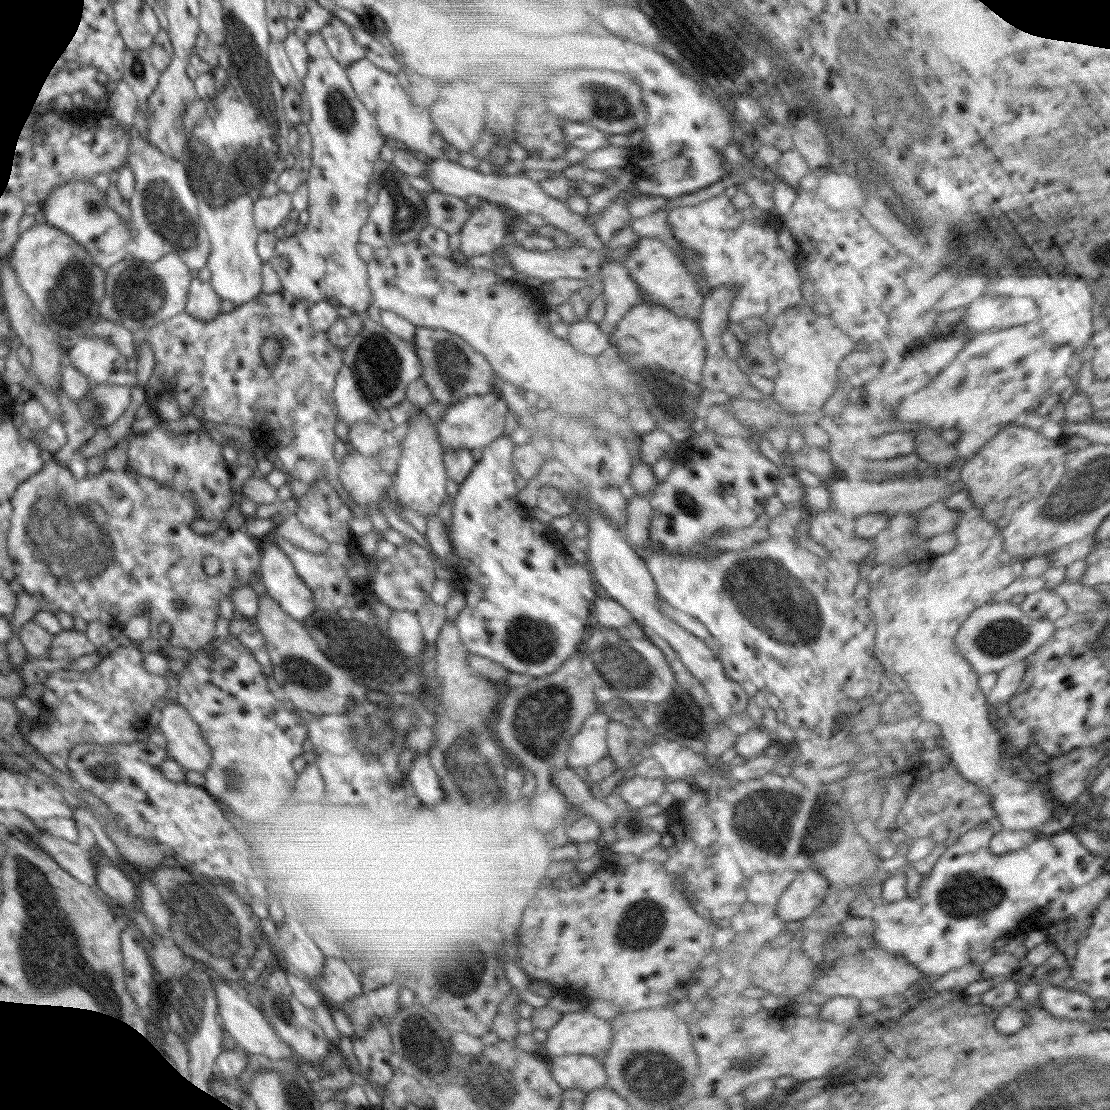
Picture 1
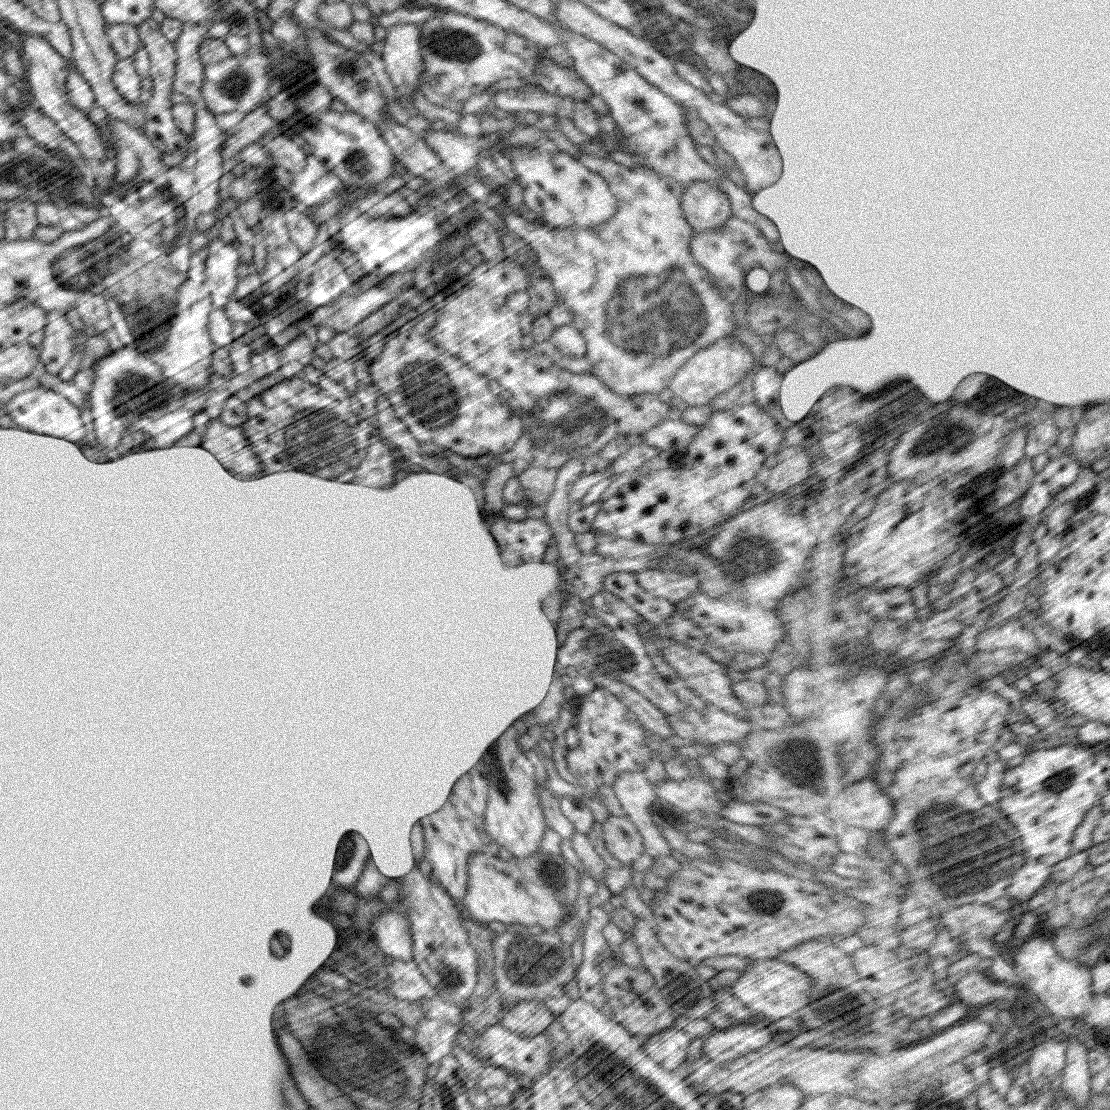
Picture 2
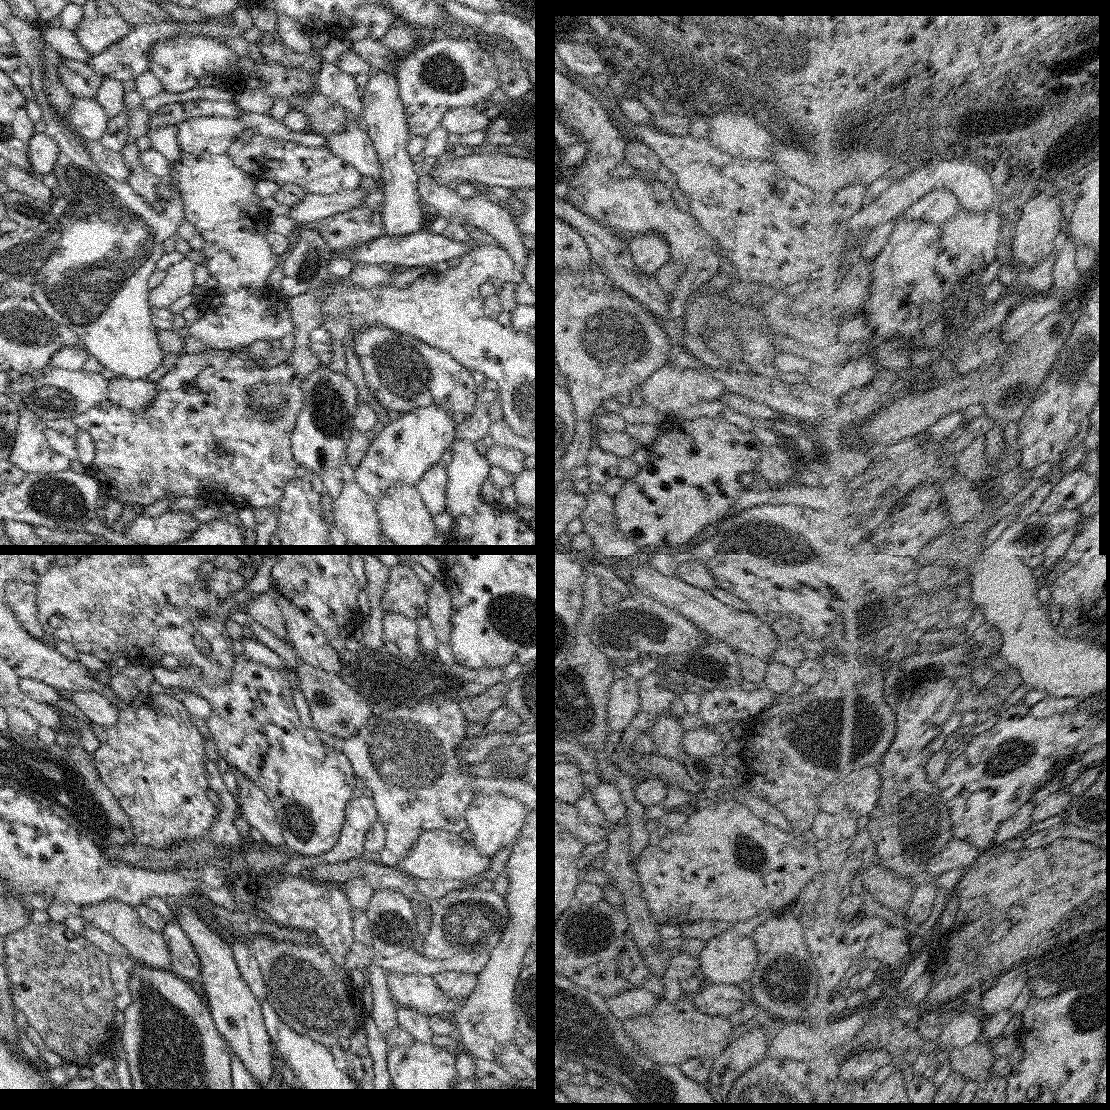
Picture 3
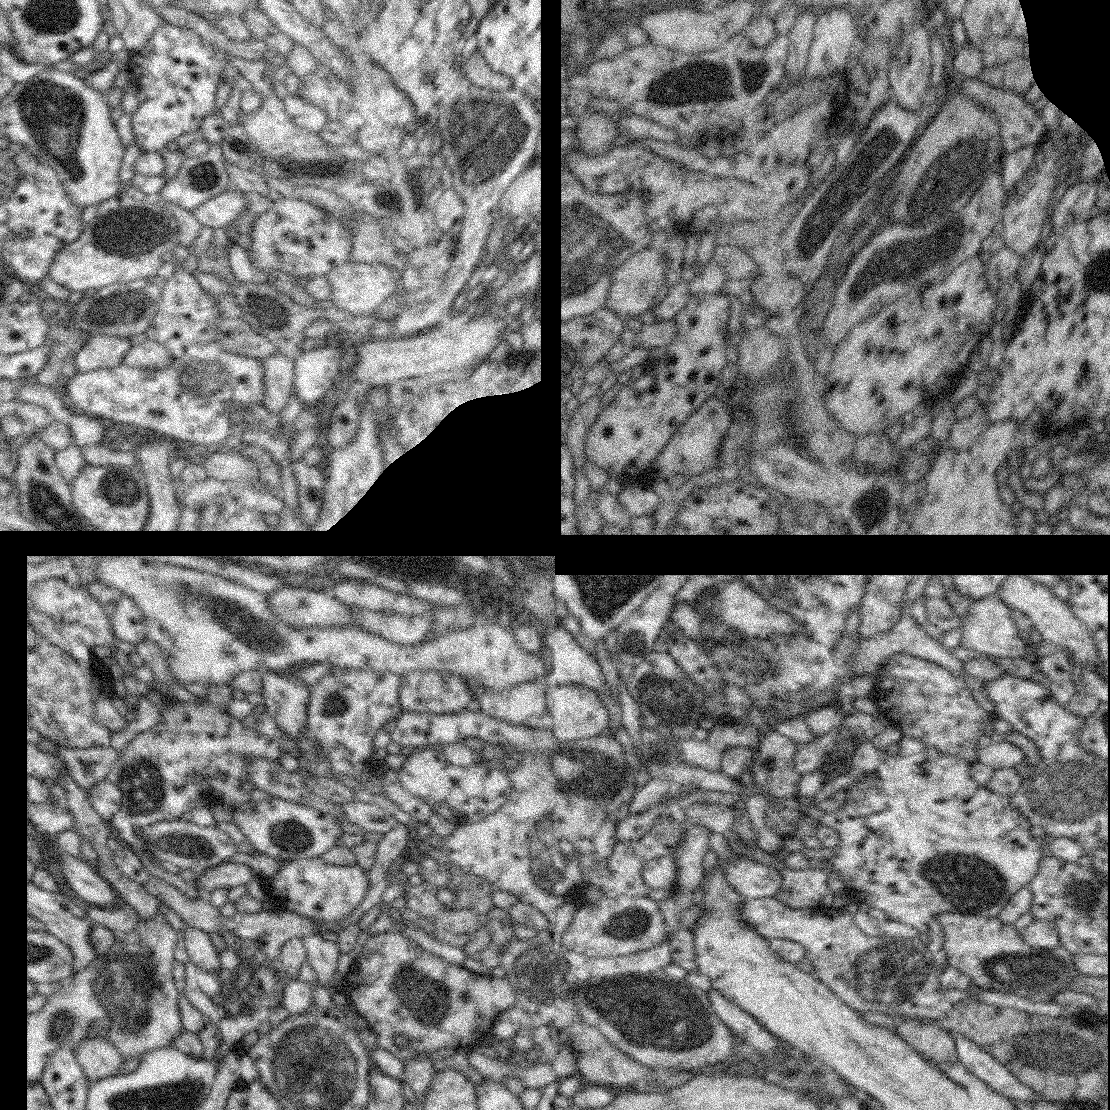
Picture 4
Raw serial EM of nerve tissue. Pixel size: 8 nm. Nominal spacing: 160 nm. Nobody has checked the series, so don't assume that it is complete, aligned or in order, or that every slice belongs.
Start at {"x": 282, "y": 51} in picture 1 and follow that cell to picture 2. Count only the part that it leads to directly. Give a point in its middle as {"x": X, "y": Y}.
{"x": 96, "y": 59}

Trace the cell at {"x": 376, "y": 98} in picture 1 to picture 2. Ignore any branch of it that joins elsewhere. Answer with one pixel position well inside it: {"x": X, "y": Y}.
{"x": 353, "y": 148}

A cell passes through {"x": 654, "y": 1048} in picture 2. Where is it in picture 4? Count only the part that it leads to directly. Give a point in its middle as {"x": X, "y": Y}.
{"x": 279, "y": 369}

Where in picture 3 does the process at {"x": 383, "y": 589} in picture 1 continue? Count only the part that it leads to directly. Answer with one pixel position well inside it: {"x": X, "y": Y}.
{"x": 406, "y": 595}

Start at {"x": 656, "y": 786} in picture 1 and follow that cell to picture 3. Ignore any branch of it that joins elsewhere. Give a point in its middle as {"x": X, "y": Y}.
{"x": 698, "y": 741}

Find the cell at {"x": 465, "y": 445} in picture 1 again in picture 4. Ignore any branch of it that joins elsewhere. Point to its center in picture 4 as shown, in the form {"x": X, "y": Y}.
{"x": 452, "y": 1102}

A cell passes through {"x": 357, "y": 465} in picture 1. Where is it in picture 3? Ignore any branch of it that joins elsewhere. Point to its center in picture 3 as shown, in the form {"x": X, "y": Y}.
{"x": 357, "y": 517}

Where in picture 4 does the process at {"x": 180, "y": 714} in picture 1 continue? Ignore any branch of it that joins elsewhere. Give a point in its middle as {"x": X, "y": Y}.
{"x": 993, "y": 954}

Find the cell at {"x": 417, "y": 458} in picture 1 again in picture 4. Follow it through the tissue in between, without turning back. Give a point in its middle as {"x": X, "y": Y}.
{"x": 1055, "y": 621}

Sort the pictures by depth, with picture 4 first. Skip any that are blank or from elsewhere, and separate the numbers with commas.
4, 2, 3, 1

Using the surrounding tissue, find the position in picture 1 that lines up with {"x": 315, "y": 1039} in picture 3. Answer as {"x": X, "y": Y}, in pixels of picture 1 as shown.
{"x": 215, "y": 970}

